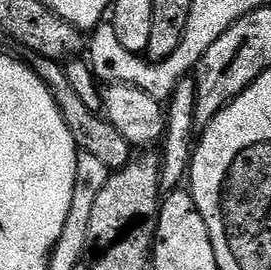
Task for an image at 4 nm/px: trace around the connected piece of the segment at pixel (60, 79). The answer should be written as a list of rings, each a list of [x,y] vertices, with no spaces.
[[[48,57],[31,58],[32,70],[45,81],[48,90],[52,92],[52,97],[56,100],[56,105],[64,115],[64,122],[70,127],[70,135],[74,135],[74,143],[77,150],[85,158],[93,157],[102,168],[107,171],[119,171],[128,166],[129,161],[134,156],[134,147],[126,139],[122,139],[122,134],[114,128],[101,114],[90,111],[82,103],[77,92],[70,87],[65,66],[58,61],[51,61]]]

